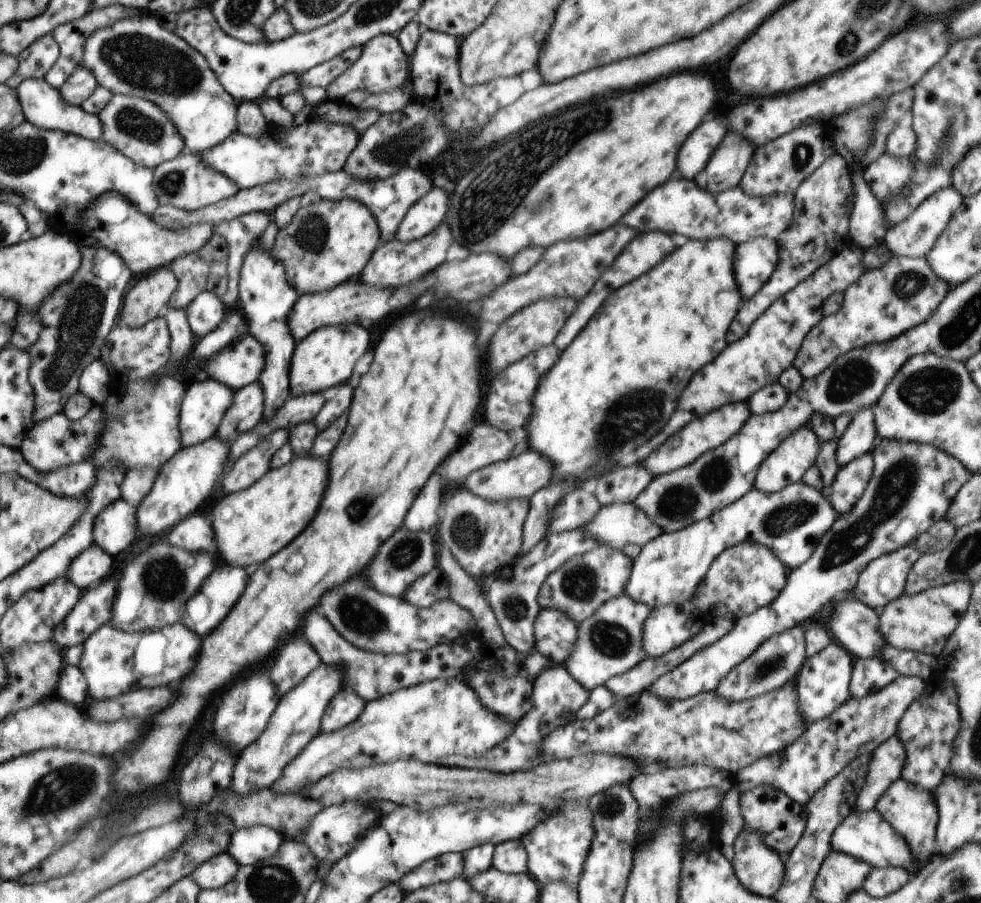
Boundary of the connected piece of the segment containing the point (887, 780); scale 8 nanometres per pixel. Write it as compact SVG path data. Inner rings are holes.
M896 733L872 752L866 784L860 790L854 811L874 810L880 796L900 779L904 768L904 744Z

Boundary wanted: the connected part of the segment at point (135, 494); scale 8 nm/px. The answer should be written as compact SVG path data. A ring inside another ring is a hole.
M136 468L127 471L121 487L121 499L135 507L140 506L154 490L159 469Z

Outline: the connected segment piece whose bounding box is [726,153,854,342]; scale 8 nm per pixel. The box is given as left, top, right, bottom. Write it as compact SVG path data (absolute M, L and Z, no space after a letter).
M835 153L808 179L804 180L804 183L800 184L800 187L794 193L794 216L792 216L792 222L790 222L788 230L776 239L780 262L778 262L774 274L770 276L770 280L752 296L752 300L746 300L746 302L742 304L740 312L736 314L736 326L734 326L734 322L732 322L732 326L728 328L726 342L736 342L736 340L740 340L740 338L746 334L746 330L750 328L750 324L752 324L760 314L767 311L772 304L775 304L776 300L782 298L784 294L788 294L788 290L792 291L792 288L796 288L798 284L802 284L804 280L813 276L821 267L824 267L824 264L827 264L830 260L838 256L842 250L851 248L854 245L849 234L851 212L850 208L848 208L848 200L852 198L852 184L850 184L850 182L851 173L849 172L845 159L840 156L840 154Z

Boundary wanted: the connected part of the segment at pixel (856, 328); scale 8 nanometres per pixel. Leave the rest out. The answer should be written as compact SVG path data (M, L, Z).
M894 255L892 260L888 260L882 268L865 271L859 280L844 290L844 301L840 310L831 316L824 315L822 320L812 328L812 331L808 332L798 354L796 354L793 366L804 380L817 378L826 368L836 362L836 358L840 358L856 348L864 348L870 344L880 344L896 339L904 332L915 328L932 316L934 310L938 308L938 304L946 298L946 294L950 290L950 286L932 272L930 264L924 257L913 258Z

